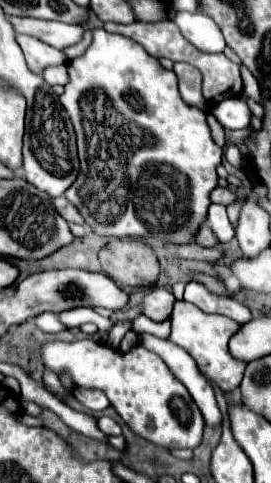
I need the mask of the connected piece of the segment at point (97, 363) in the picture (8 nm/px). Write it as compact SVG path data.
M81 339L73 343L43 343L43 365L55 373L69 371L75 385L95 387L105 391L111 405L123 417L123 421L141 437L167 449L195 449L203 437L203 415L197 409L189 391L173 377L171 369L157 355L141 345L135 345L127 353L119 353L101 341Z

